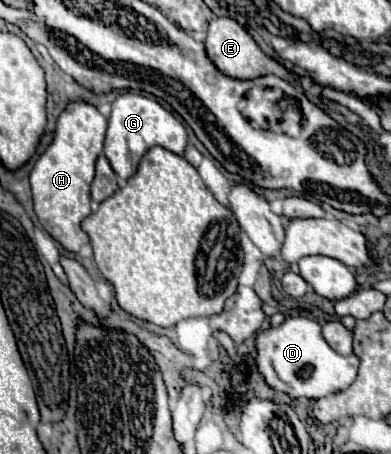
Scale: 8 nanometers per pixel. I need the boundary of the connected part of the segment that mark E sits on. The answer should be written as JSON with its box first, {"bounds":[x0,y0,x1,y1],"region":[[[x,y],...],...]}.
{"bounds":[206,18,298,84],"region":[[[214,18],[210,22],[210,28],[208,28],[208,36],[206,36],[206,52],[208,52],[208,58],[216,64],[216,68],[220,72],[224,72],[226,76],[230,78],[236,78],[236,80],[252,80],[252,78],[258,78],[258,76],[266,76],[266,74],[274,74],[290,84],[298,84],[290,70],[286,70],[282,64],[278,64],[276,60],[268,58],[260,48],[258,44],[254,42],[254,38],[242,28],[238,26],[238,22],[234,22],[232,18]]]}

